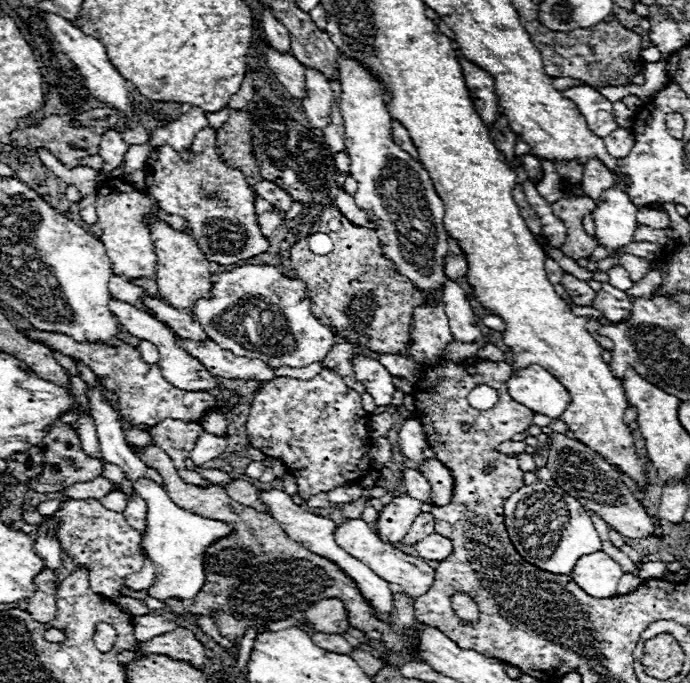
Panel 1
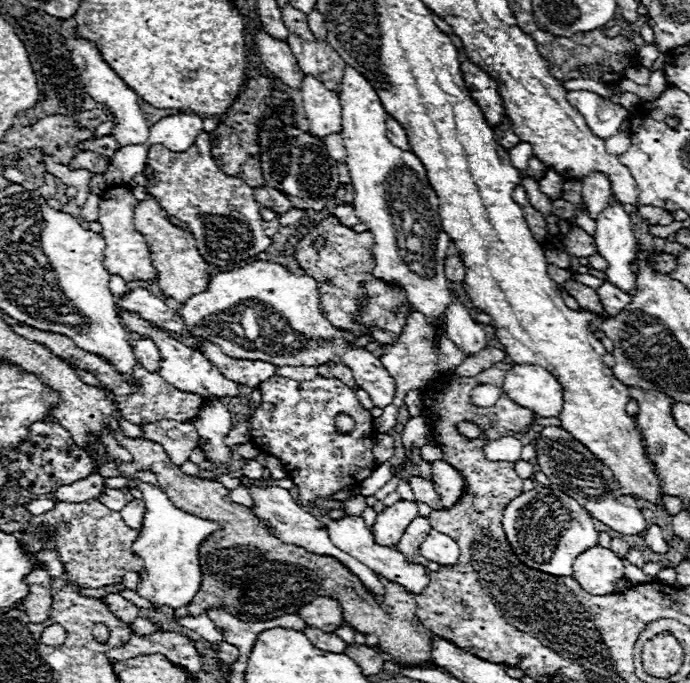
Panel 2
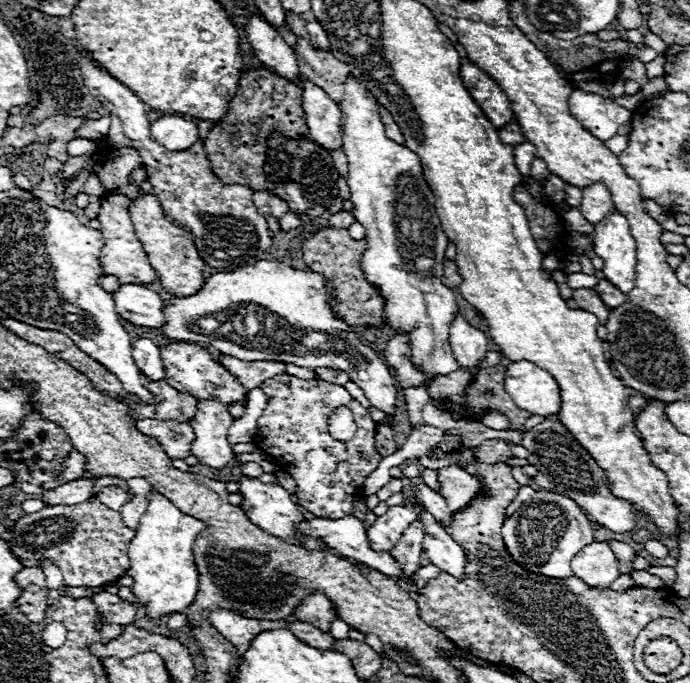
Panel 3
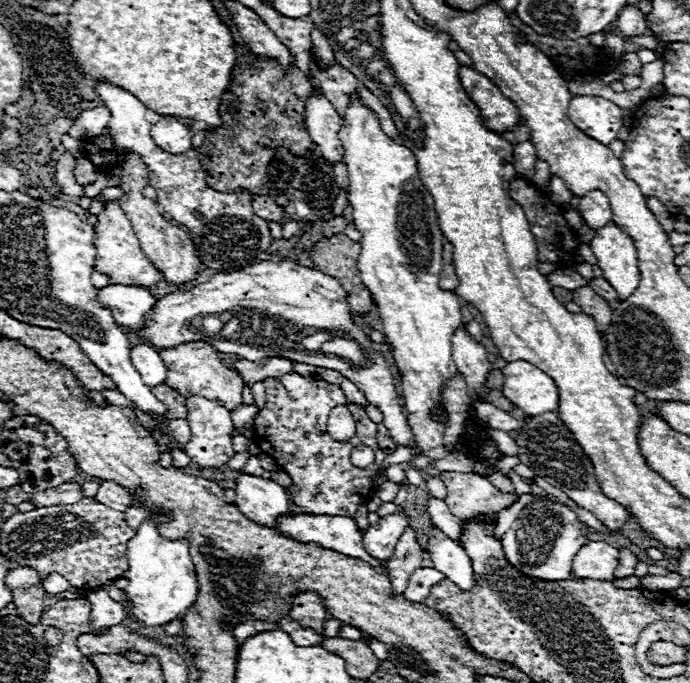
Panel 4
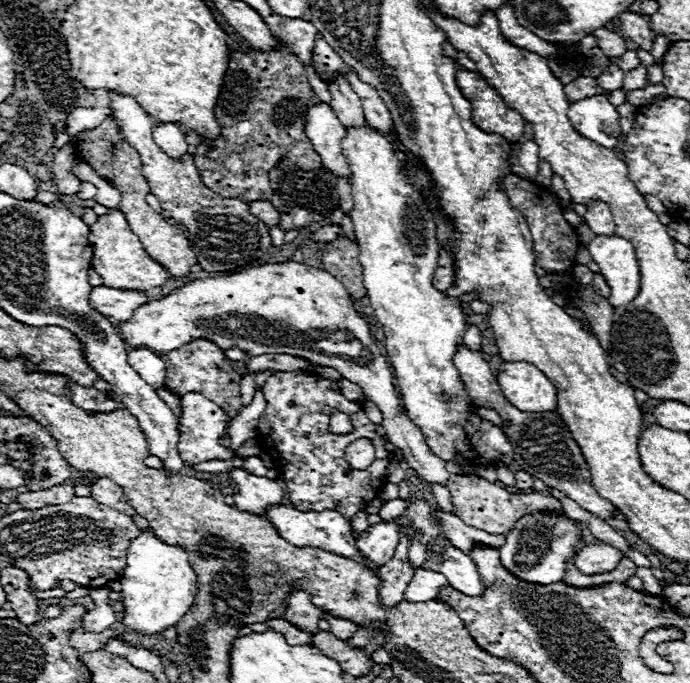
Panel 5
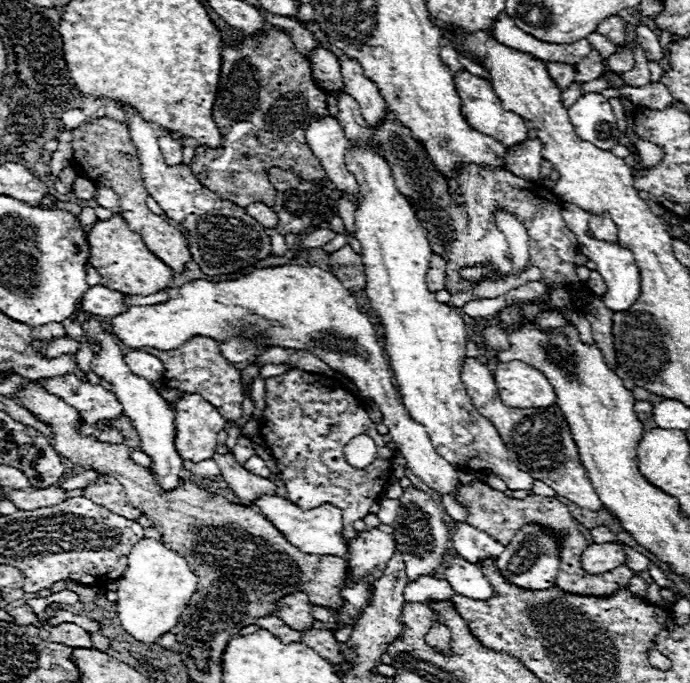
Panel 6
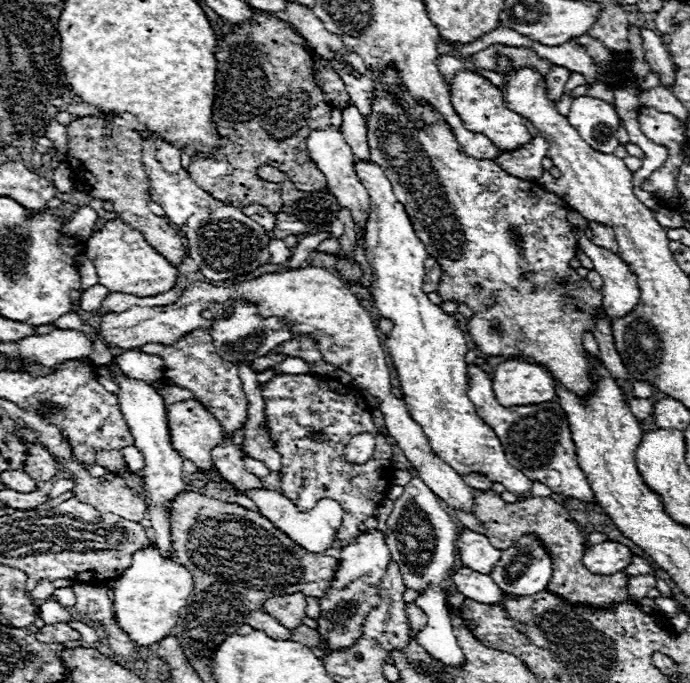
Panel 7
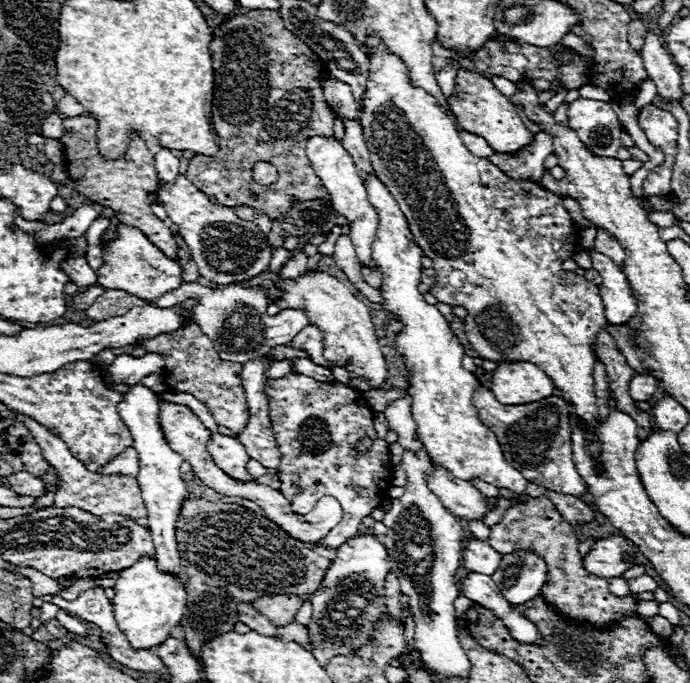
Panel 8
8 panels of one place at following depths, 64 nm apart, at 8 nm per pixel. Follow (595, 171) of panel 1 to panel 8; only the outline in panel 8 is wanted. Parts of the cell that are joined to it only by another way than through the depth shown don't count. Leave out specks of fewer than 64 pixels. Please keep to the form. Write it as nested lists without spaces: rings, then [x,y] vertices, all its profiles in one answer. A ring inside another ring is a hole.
[[[596,228],[596,240],[594,240],[594,248],[598,252],[604,252],[606,256],[610,256],[618,266],[622,266],[624,262],[624,250],[622,246],[616,242],[616,238],[602,228]]]

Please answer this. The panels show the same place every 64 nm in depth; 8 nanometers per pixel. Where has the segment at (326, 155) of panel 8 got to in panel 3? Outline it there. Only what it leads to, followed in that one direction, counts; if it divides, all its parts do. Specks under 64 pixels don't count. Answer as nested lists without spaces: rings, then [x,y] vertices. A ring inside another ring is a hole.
[[[304,80],[302,106],[310,138],[320,146],[324,146],[326,150],[342,146],[342,132],[340,132],[342,114],[338,102],[334,102],[320,86],[312,84],[310,80]]]

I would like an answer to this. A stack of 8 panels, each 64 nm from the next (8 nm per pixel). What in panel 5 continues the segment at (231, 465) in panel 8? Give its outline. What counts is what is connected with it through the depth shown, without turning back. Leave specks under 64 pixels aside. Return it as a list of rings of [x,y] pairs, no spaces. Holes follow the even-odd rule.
[[[242,468],[230,470],[230,484],[234,488],[236,506],[244,512],[266,518],[266,508],[284,502],[284,490],[276,480],[248,474]]]

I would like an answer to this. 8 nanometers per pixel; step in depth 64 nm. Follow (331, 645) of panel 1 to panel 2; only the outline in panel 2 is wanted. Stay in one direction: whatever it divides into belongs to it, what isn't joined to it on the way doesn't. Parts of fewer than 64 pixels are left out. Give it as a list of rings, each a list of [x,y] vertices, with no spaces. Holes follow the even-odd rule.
[[[312,626],[302,632],[308,636],[308,640],[312,640],[312,644],[316,644],[316,648],[324,648],[326,652],[346,652],[346,642],[334,632],[322,632]]]

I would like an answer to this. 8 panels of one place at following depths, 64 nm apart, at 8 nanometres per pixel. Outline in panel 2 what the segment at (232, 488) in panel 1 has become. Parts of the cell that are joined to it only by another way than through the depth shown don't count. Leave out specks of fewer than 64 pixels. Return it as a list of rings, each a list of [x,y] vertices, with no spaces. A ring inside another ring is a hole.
[[[240,484],[238,488],[232,490],[232,500],[234,500],[236,504],[244,504],[244,506],[248,506],[248,508],[254,506],[254,500],[252,500],[252,496],[250,496],[250,492],[248,492],[248,486],[244,486],[244,484]]]

